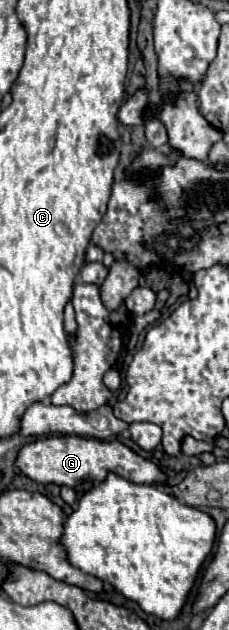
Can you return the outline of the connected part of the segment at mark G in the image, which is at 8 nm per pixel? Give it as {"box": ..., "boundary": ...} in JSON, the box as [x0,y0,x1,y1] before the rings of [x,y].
{"box":[17,436,167,486],"boundary":[[[47,436],[43,440],[31,442],[23,446],[17,458],[17,468],[33,478],[35,482],[55,482],[57,486],[79,486],[85,480],[99,484],[107,478],[109,472],[127,478],[137,484],[165,484],[167,474],[151,460],[139,456],[133,452],[129,446],[123,442],[105,442],[105,440],[95,440],[95,438],[83,438],[83,436]]]}

